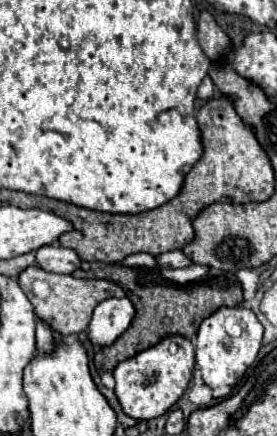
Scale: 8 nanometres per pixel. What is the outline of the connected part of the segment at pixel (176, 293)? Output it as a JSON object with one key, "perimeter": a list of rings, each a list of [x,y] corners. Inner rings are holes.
{"perimeter":[[[165,281],[163,285],[147,285],[147,289],[139,289],[139,297],[131,299],[131,303],[135,305],[137,313],[129,329],[113,345],[97,349],[93,357],[93,363],[99,373],[113,371],[119,361],[129,359],[157,345],[167,335],[183,335],[191,339],[205,317],[215,313],[215,309],[219,307],[239,307],[243,303],[243,295],[241,295],[241,285],[237,281],[229,287],[209,287],[209,285],[199,285],[199,283],[177,285],[177,283]]]}

